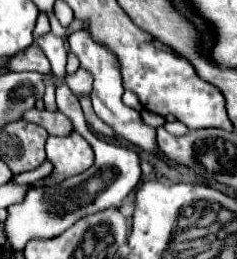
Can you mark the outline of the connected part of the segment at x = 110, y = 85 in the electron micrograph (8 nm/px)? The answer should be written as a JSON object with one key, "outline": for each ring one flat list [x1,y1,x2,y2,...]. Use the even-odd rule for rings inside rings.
{"outline":[[87,31,71,33,71,35,69,35,69,45,71,45,71,53,75,53,77,59,79,59,81,69,87,69,87,73,91,73,91,77,93,77,91,99,93,99,93,109,95,109,97,117,103,119,119,137,127,139,129,143,141,147,141,149,147,151,147,153,157,155,157,157,159,157,167,167,171,167,173,171,177,171,177,173,181,173,181,175,197,175,195,171,191,171,191,167,183,167,183,163,175,163,173,159,167,159,167,157,163,155,163,151,159,151,155,129,149,127,149,125,141,119,139,111,127,107,127,105,121,101,123,87,121,87,121,73,119,73,119,65,117,65,115,55,111,55,111,51,107,51,105,47,101,47,99,43,95,43]]}

